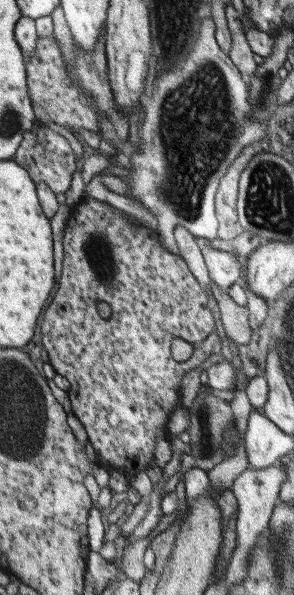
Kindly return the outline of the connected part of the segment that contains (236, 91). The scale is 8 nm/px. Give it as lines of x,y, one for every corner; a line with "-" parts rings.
203,18
199,25
195,44
185,62
179,62
174,69
152,77
150,95
145,97
141,112
138,113
139,146
129,154
131,168
119,172
120,178
129,187
127,197
141,203
155,215
157,227
153,230
161,235
161,244
177,255
179,253
173,239
176,225
185,227
195,238
211,240
217,237
218,223
213,198
219,178
243,147
260,142
268,131
266,124
249,116
248,83
243,81
235,65
216,42
216,24
211,18

